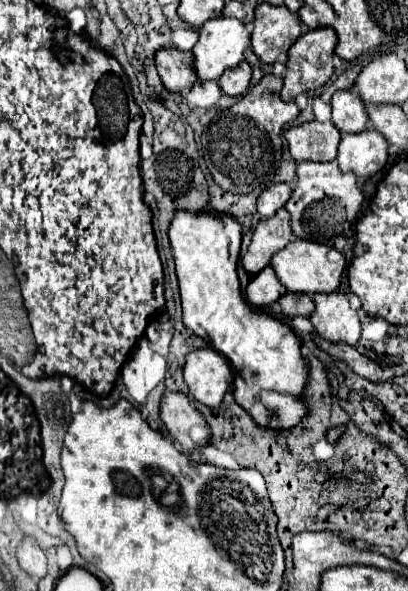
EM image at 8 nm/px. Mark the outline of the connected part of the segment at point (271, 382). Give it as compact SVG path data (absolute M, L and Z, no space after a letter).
M175 214L169 240L179 278L183 324L205 342L209 340L217 352L227 356L245 384L257 388L259 402L263 404L263 412L257 412L261 416L251 414L257 418L257 426L265 426L263 430L267 430L271 426L269 420L277 418L273 410L279 410L279 430L293 430L299 426L307 416L301 394L309 380L309 366L307 358L301 354L301 340L287 324L245 304L237 276L239 250L225 232L221 218L213 214Z

